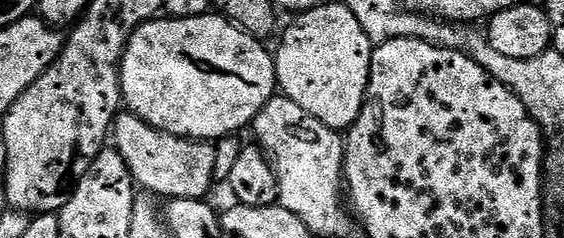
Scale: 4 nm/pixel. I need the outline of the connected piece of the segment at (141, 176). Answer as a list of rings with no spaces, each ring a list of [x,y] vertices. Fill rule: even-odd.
[[[126,110],[114,117],[112,144],[124,158],[135,185],[139,189],[147,188],[148,191],[155,192],[150,193],[155,197],[201,200],[209,197],[210,187],[215,187],[216,150],[213,143],[185,140],[167,132],[158,132]]]

